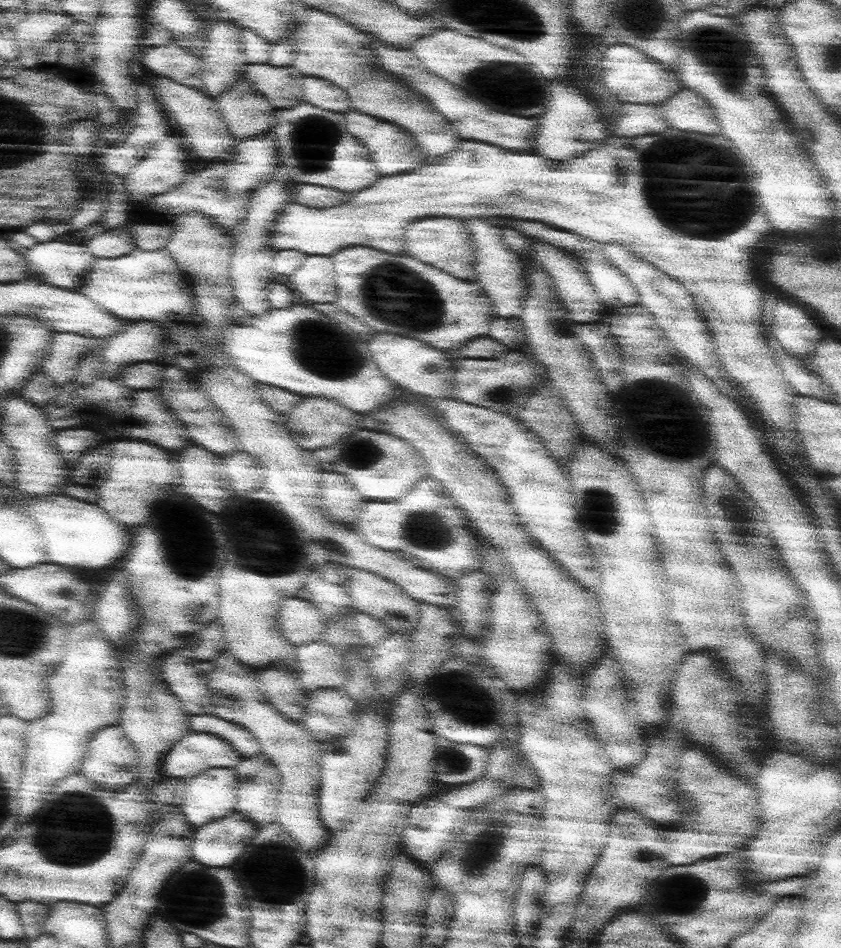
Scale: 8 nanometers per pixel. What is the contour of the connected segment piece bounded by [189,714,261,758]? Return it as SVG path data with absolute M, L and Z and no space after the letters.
M210 714L192 716L189 720L190 728L196 732L209 732L225 739L244 758L253 757L261 752L258 739L246 727L230 720L224 720Z

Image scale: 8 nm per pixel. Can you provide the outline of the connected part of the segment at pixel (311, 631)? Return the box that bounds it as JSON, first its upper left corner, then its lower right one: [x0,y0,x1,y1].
[278,597,327,640]

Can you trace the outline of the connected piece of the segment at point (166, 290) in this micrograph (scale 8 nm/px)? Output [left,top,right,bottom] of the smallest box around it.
[81,248,194,320]

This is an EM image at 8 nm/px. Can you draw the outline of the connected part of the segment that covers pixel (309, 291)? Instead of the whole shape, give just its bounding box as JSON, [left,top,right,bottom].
[290,255,338,302]

